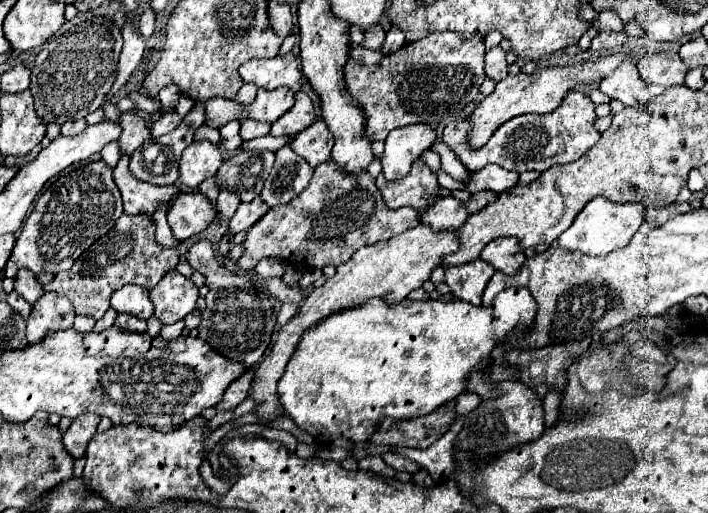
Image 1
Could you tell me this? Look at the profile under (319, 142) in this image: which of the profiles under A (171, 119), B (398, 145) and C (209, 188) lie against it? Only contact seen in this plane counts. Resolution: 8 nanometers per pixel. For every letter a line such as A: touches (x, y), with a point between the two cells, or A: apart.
A: apart
B: apart
C: apart

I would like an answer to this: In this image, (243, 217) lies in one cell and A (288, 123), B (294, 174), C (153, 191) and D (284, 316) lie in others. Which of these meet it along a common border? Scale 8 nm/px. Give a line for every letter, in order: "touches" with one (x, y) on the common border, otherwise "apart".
A: apart
B: touches (265, 201)
C: apart
D: apart

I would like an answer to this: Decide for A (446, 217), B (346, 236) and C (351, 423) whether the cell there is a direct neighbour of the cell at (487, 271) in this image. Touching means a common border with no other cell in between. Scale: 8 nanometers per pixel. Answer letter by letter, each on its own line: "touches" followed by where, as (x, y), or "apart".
A: apart
B: apart
C: touches (467, 301)

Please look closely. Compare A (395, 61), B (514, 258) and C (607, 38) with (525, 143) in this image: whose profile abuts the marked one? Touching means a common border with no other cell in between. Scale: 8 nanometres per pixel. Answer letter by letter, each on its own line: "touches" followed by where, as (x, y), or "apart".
A: touches (451, 121)
B: apart
C: apart

